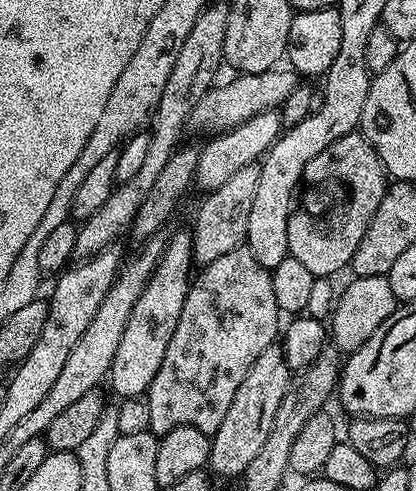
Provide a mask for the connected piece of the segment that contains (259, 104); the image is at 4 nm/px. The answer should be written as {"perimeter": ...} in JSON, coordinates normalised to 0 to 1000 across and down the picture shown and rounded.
{"perimeter":[[[671,145],[575,151],[563,157],[567,163],[555,163],[548,171],[531,173],[529,169],[524,175],[512,175],[488,193],[483,208],[464,216],[464,232],[454,246],[457,259],[462,263],[469,259],[478,269],[498,269],[495,273],[524,273],[599,248],[599,240],[618,232],[668,222],[685,208],[685,200],[704,191],[714,169],[707,145]]]}

